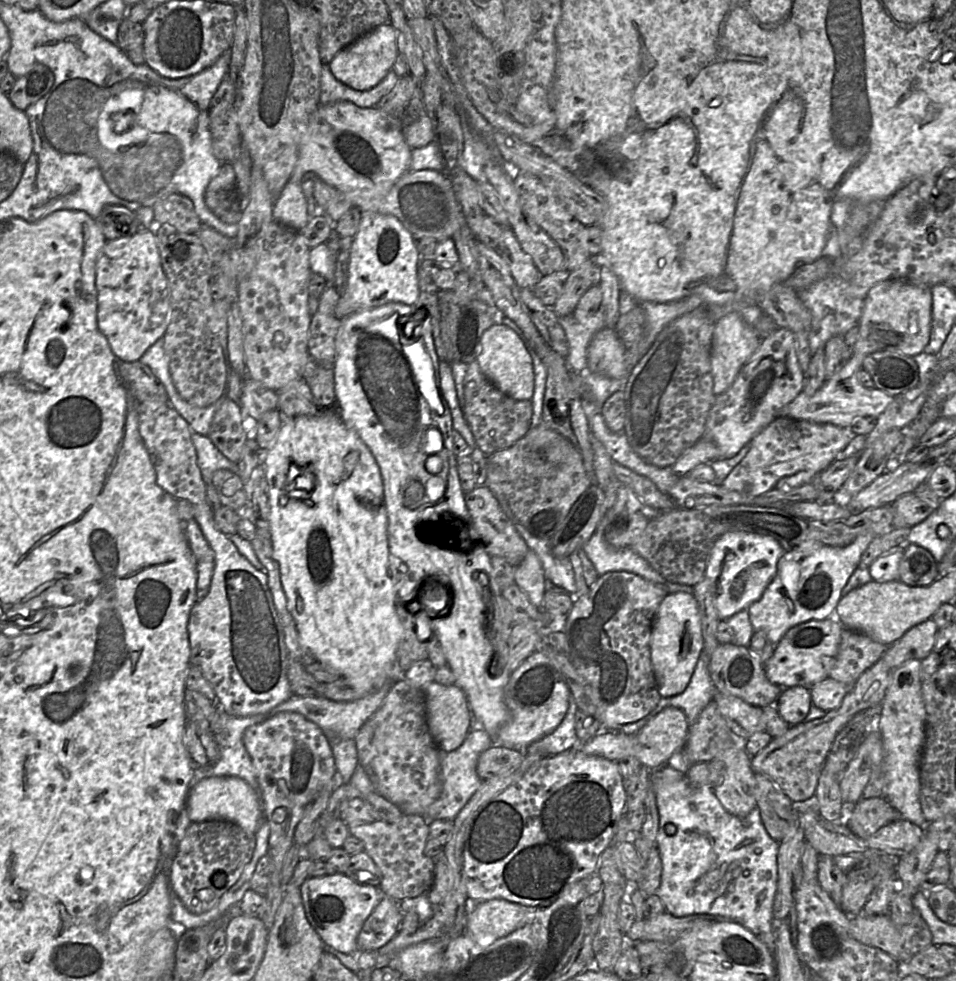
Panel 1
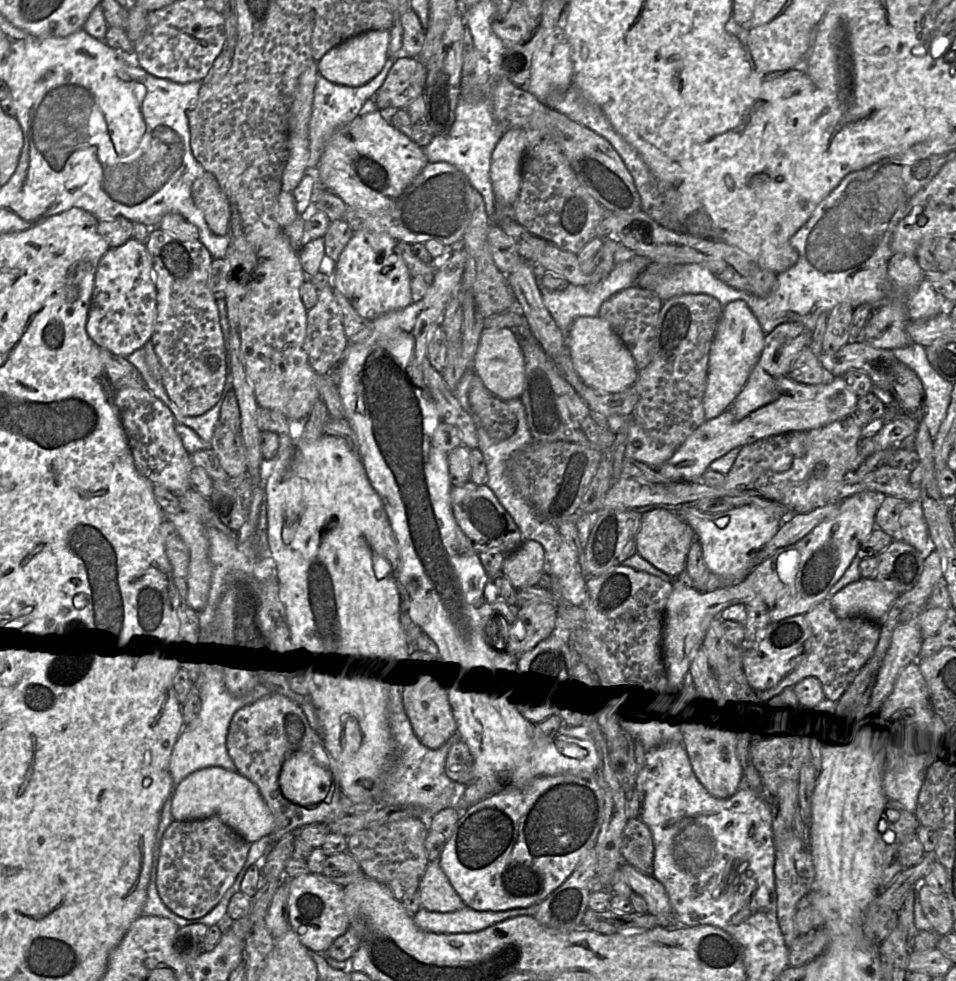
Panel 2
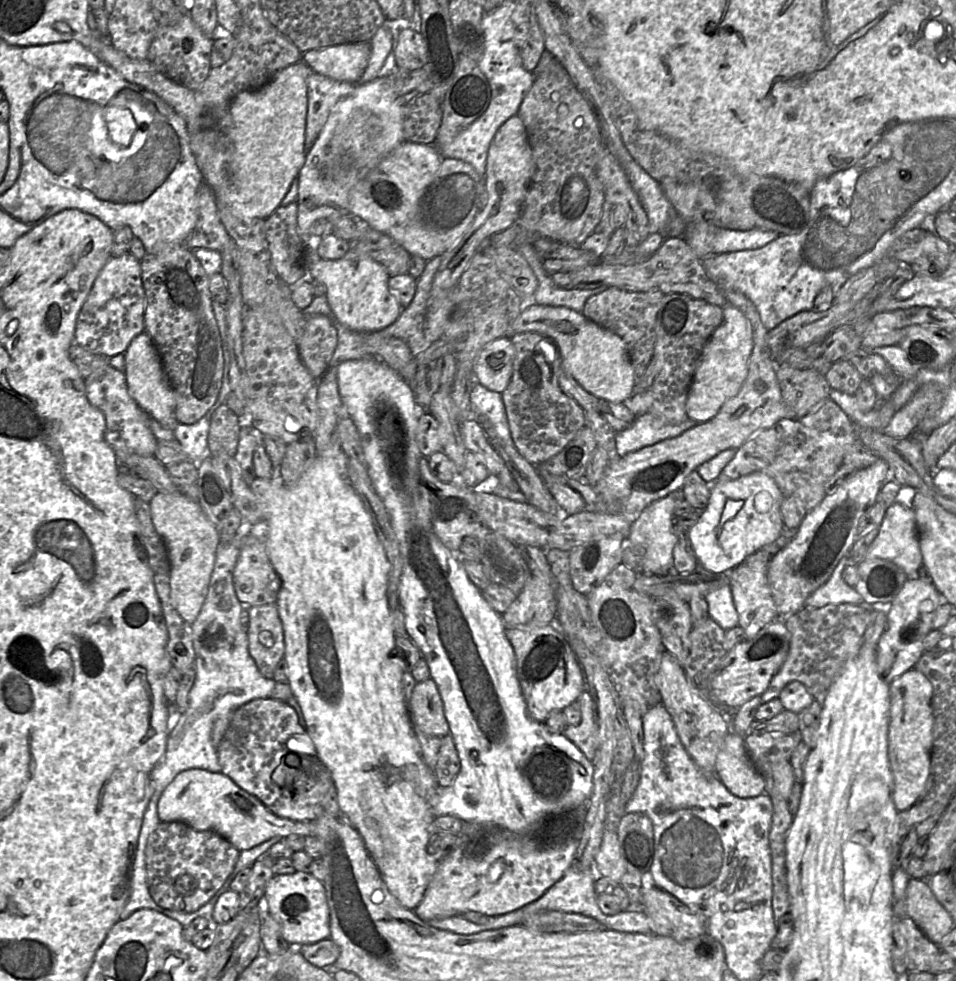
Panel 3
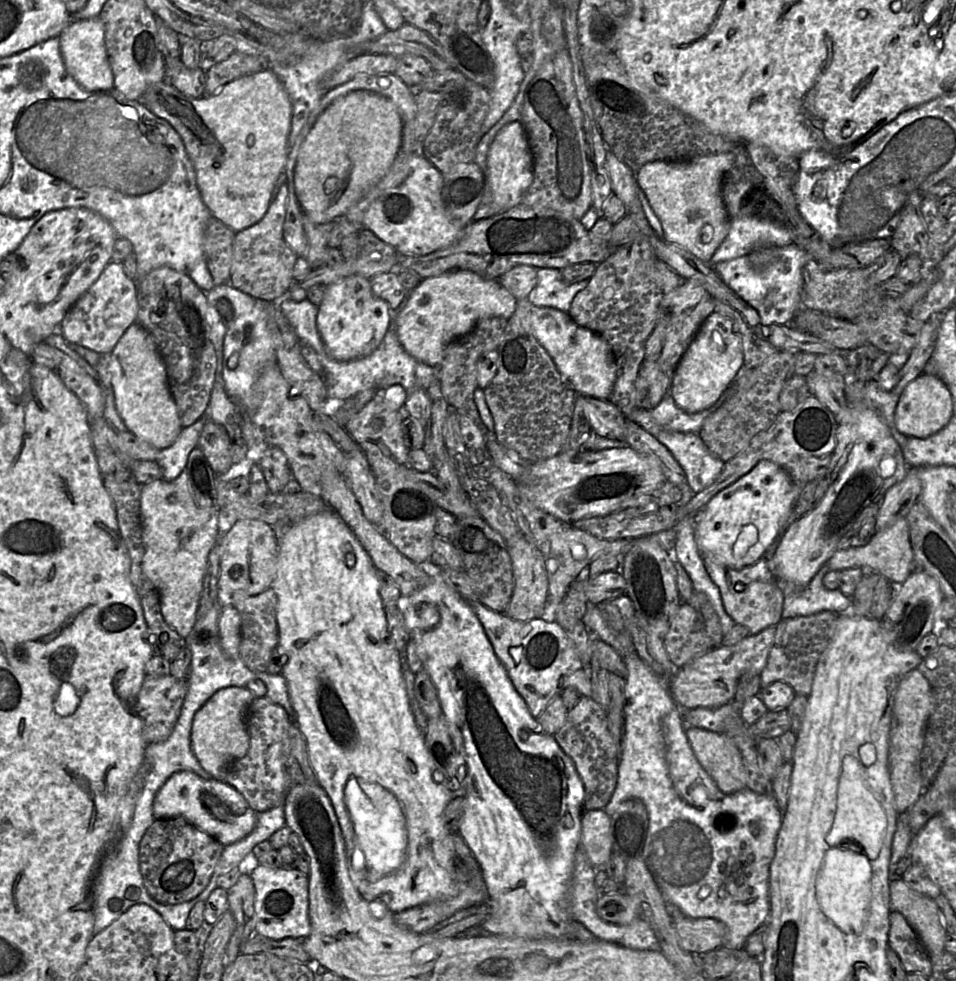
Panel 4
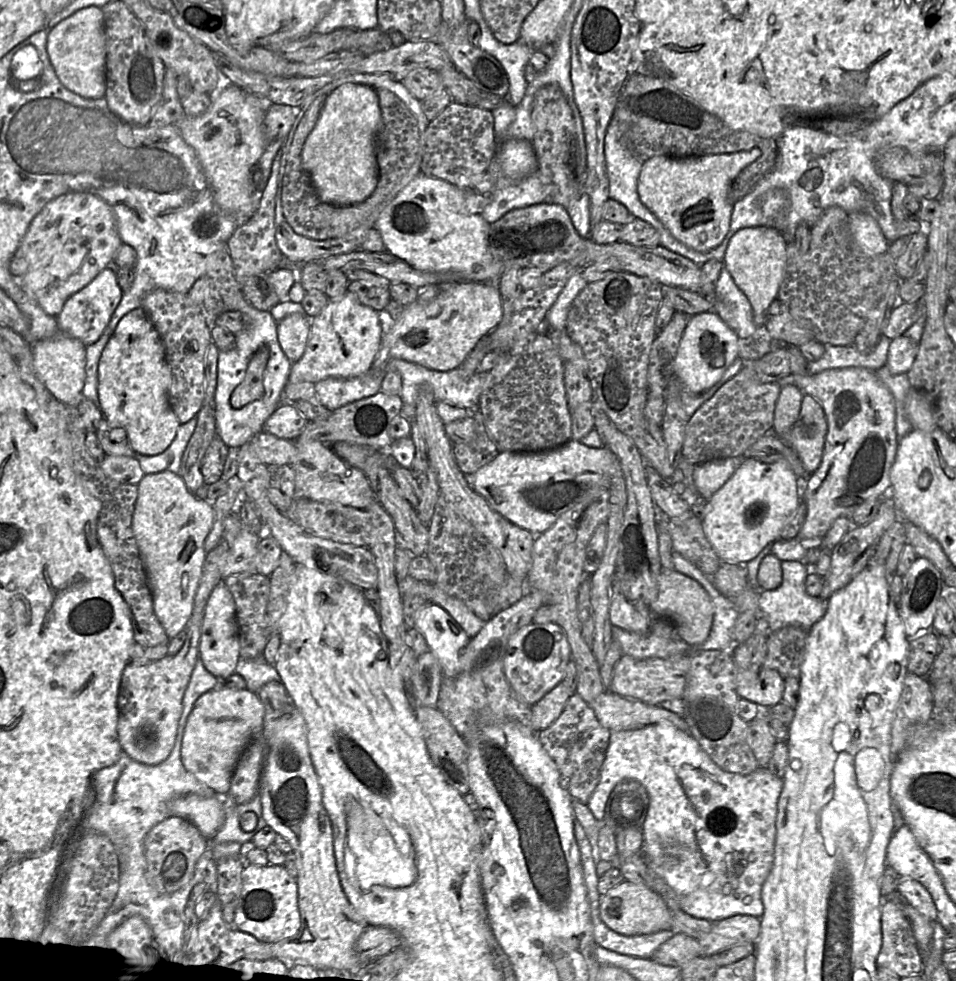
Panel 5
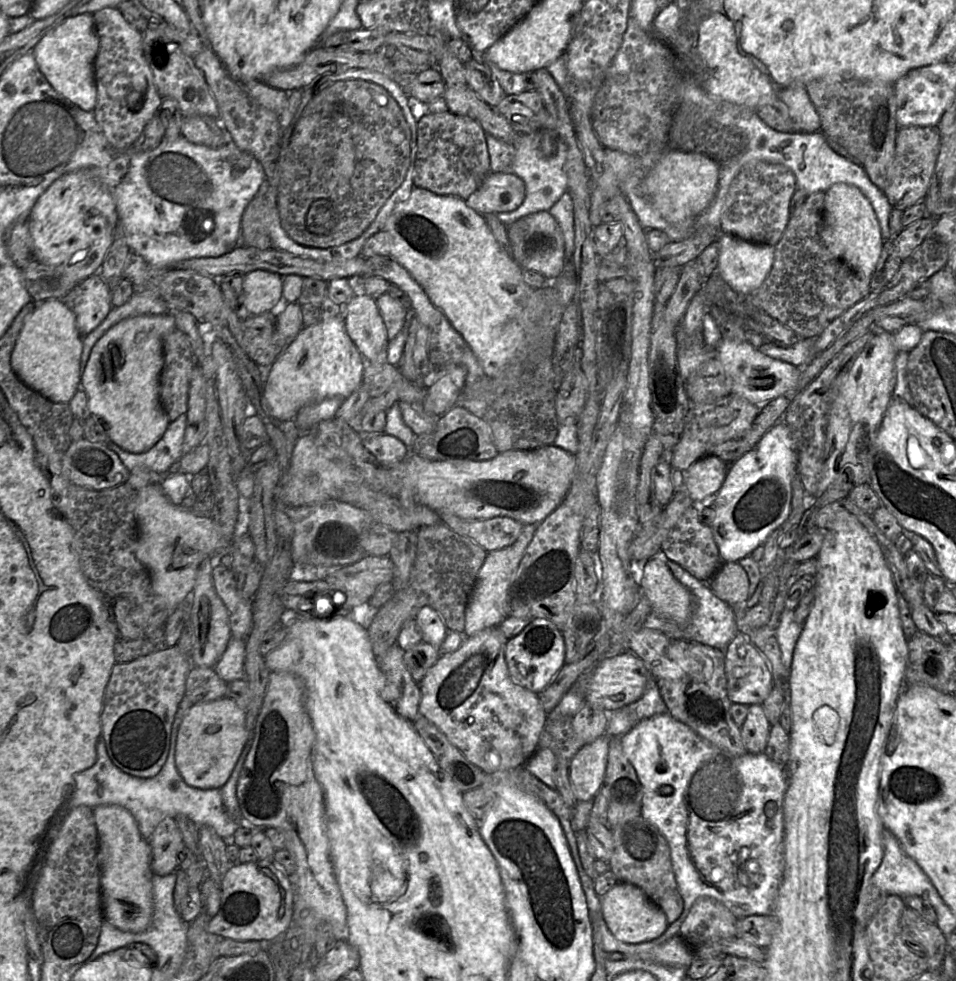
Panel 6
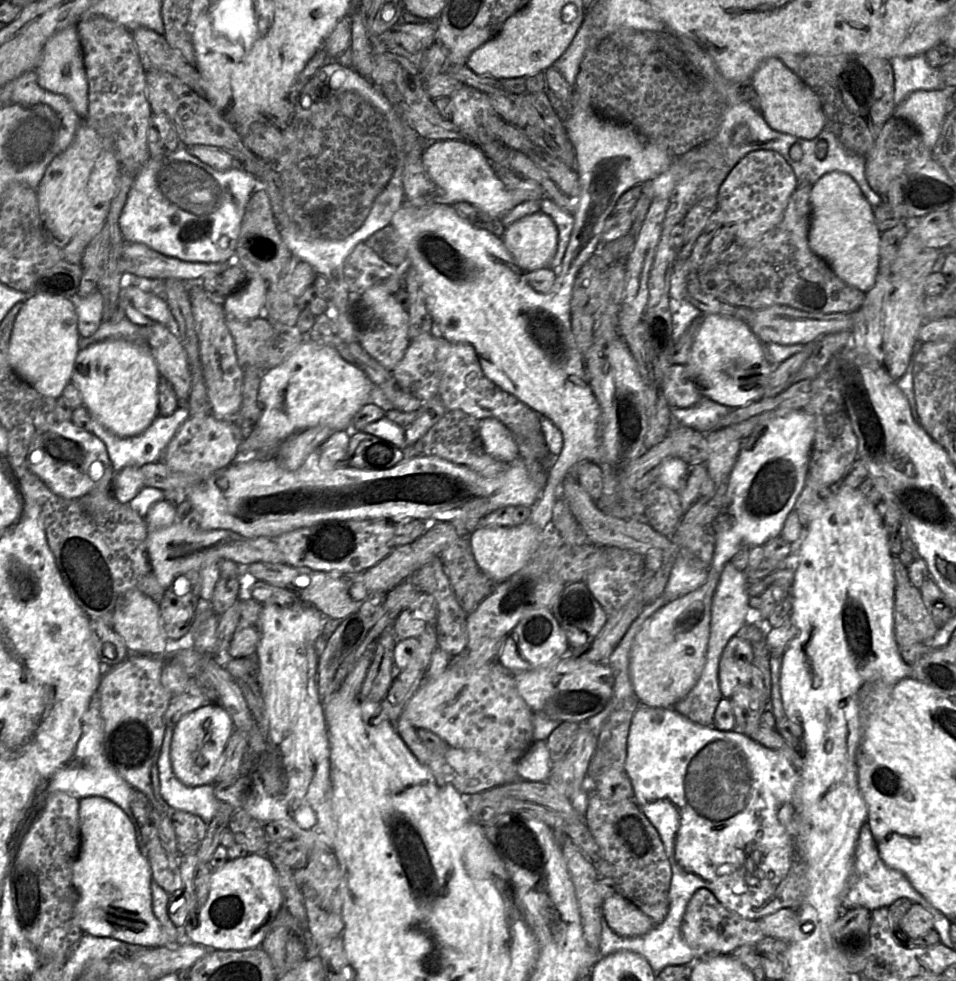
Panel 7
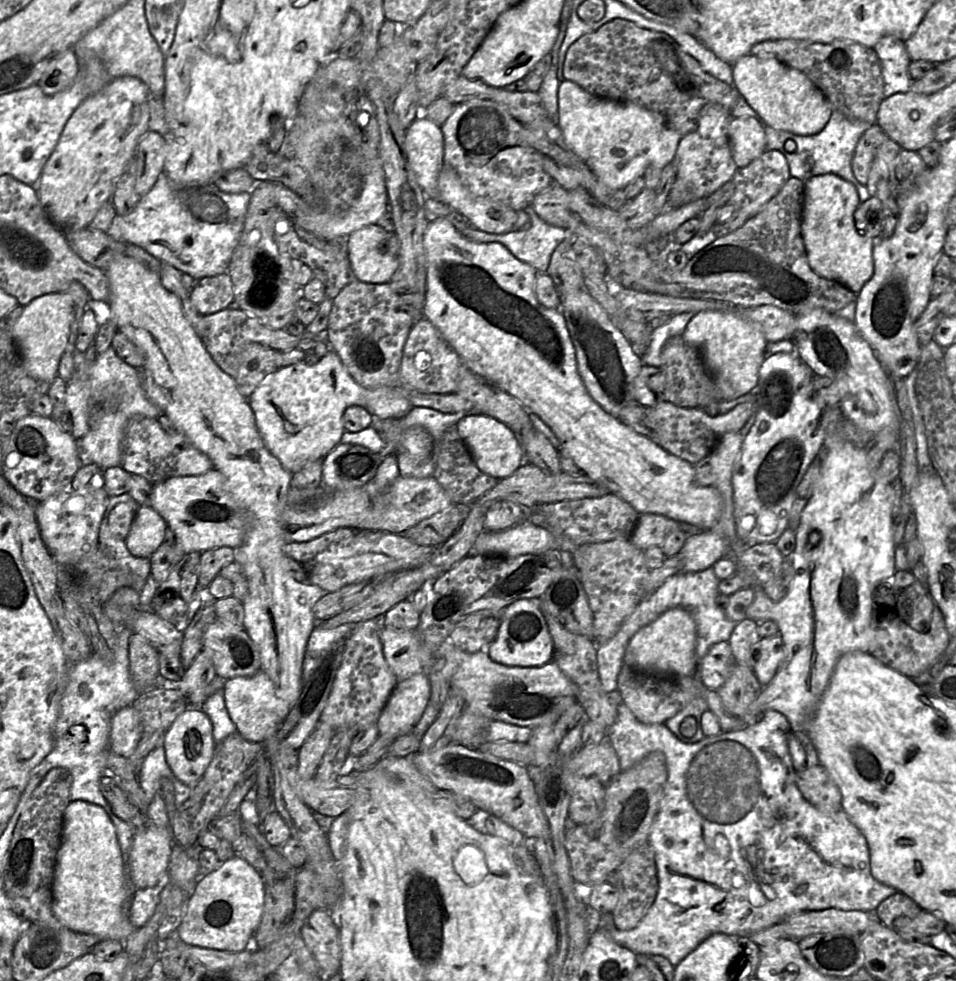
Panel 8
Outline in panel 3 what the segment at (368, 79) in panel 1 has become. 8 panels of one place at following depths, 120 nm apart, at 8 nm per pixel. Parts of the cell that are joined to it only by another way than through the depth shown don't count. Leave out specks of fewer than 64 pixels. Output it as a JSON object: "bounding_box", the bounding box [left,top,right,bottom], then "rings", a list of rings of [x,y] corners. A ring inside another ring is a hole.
{"bounding_box":[302,41,369,83],"rings":[[[369,41],[330,46],[303,53],[302,60],[315,72],[337,81],[358,83],[368,66]]]}

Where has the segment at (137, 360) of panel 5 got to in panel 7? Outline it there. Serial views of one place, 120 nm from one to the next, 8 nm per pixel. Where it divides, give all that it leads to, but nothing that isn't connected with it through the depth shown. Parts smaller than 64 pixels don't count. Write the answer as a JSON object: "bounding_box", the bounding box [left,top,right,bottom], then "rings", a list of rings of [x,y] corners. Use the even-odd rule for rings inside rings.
{"bounding_box":[71,338,159,437],"rings":[[[120,338],[95,342],[79,350],[71,375],[91,416],[121,437],[142,433],[159,415],[159,380],[159,369],[148,347]]]}

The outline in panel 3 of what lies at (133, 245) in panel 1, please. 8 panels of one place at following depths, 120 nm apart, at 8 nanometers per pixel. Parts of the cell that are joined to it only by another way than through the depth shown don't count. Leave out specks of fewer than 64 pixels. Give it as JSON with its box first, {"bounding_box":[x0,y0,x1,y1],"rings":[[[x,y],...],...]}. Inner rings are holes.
{"bounding_box":[74,251,145,357],"rings":[[[129,251],[121,256],[111,256],[96,277],[93,286],[77,317],[74,344],[98,354],[112,357],[124,353],[131,341],[145,330],[145,291],[142,283],[140,261]]]}

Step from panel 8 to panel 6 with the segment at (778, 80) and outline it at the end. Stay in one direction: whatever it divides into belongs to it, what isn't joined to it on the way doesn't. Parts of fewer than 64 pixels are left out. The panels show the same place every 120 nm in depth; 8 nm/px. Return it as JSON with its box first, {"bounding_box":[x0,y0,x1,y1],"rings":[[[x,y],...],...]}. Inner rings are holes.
{"bounding_box":[778,85,821,133],"rings":[[[793,85],[781,90],[778,99],[789,109],[797,132],[815,133],[821,129],[821,121],[806,88]]]}

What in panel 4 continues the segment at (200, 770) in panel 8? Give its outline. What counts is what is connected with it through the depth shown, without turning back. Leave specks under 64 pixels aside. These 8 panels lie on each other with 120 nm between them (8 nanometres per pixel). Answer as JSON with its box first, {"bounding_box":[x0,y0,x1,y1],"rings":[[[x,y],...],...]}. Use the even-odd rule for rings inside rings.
{"bounding_box":[191,687,256,781],"rings":[[[226,687],[215,692],[196,712],[191,729],[191,747],[201,767],[214,779],[224,781],[231,763],[249,748],[246,715],[256,699],[247,687]]]}

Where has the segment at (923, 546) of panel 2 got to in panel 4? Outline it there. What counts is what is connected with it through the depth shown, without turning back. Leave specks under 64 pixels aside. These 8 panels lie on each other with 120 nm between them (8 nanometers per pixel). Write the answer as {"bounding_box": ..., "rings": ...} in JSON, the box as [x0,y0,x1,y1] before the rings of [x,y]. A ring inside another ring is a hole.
{"bounding_box":[827,516,914,584],"rings":[[[904,516],[897,519],[889,528],[876,533],[868,544],[837,550],[827,561],[827,566],[834,569],[834,571],[859,567],[867,569],[867,571],[879,572],[893,584],[902,584],[912,573],[911,564],[914,560],[909,525]]]}

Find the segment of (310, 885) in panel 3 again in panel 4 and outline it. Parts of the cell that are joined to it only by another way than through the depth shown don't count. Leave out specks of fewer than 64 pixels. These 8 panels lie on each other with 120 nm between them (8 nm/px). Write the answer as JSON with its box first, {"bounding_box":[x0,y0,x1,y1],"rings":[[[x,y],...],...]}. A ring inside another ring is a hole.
{"bounding_box":[251,865,311,940],"rings":[[[258,865],[251,878],[255,887],[255,932],[274,940],[307,937],[311,931],[308,876],[296,869]]]}

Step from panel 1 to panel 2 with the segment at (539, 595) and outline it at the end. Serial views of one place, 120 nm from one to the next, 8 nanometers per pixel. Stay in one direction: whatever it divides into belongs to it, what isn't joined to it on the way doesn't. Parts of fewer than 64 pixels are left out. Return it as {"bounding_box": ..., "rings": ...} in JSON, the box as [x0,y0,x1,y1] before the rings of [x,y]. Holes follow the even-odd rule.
{"bounding_box":[502,541,548,589],"rings":[[[524,541],[517,550],[506,555],[502,568],[502,574],[516,589],[538,586],[545,573],[548,573],[545,552],[535,541]]]}

